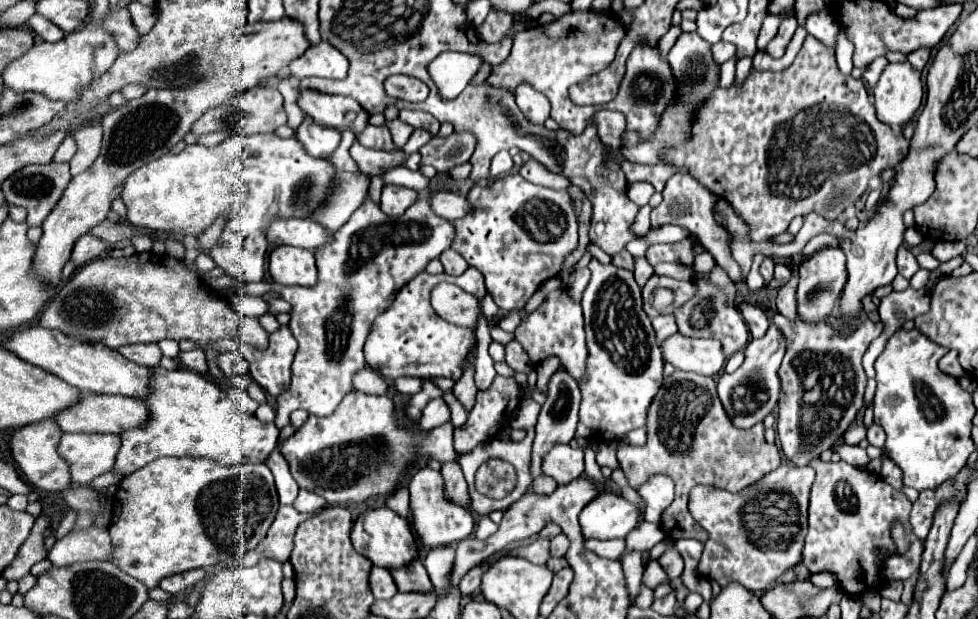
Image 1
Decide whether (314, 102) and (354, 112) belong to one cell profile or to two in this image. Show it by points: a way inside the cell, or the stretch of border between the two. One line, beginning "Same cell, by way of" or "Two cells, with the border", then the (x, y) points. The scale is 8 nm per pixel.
Same cell, by way of (345, 123)

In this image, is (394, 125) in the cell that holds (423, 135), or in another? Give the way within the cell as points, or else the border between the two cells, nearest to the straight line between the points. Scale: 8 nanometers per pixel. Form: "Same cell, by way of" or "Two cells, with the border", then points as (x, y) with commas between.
Two cells, with the border (402, 149), (402, 147), (407, 143), (407, 140), (409, 140), (409, 138), (413, 135), (413, 132), (416, 129)

